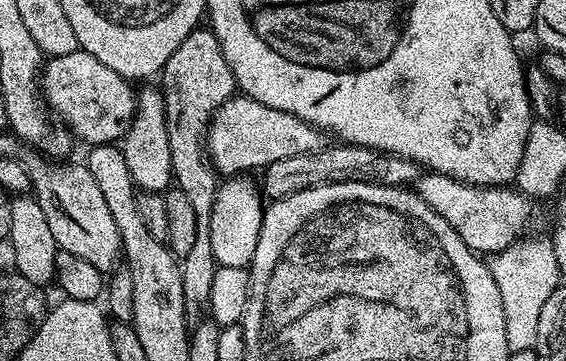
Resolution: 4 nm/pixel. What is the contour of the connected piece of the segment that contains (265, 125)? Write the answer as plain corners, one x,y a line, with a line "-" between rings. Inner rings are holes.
244,93
234,94
233,98
227,100
218,111
213,113
213,120
209,123
209,133
205,136
205,146
209,148
209,159
213,162
213,166
217,168
218,172
225,177
237,177
242,173
253,173
249,171
255,170
256,167
258,167
258,169
267,168
275,161
284,161
286,157
300,157
303,153
319,153
321,149
326,146
326,143
327,139
321,128
313,127
307,121
295,117
295,113
283,113
283,109
271,109
271,105
263,105
263,101
255,101

